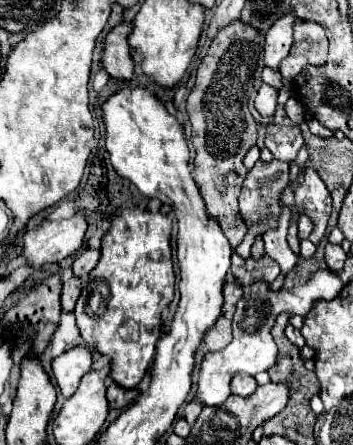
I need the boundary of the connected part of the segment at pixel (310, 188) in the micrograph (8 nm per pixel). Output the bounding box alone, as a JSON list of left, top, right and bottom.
[295,167,331,243]

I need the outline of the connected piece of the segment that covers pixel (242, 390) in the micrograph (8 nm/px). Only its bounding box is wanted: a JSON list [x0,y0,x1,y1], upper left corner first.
[231,373,257,397]

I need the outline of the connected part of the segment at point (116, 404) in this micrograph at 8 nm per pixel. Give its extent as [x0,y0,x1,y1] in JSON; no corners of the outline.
[107,383,139,409]

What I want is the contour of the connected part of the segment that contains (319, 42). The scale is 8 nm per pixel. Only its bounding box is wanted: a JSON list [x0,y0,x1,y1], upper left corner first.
[279,21,327,81]

